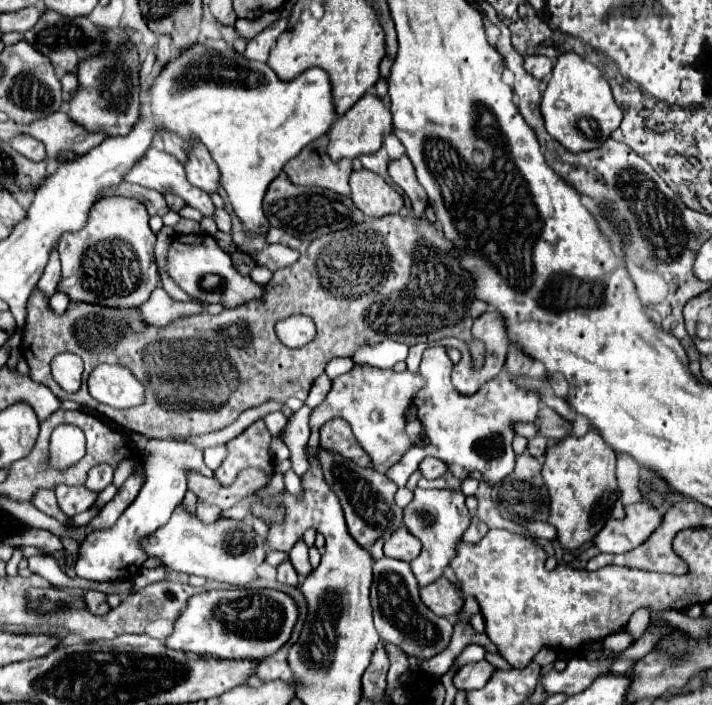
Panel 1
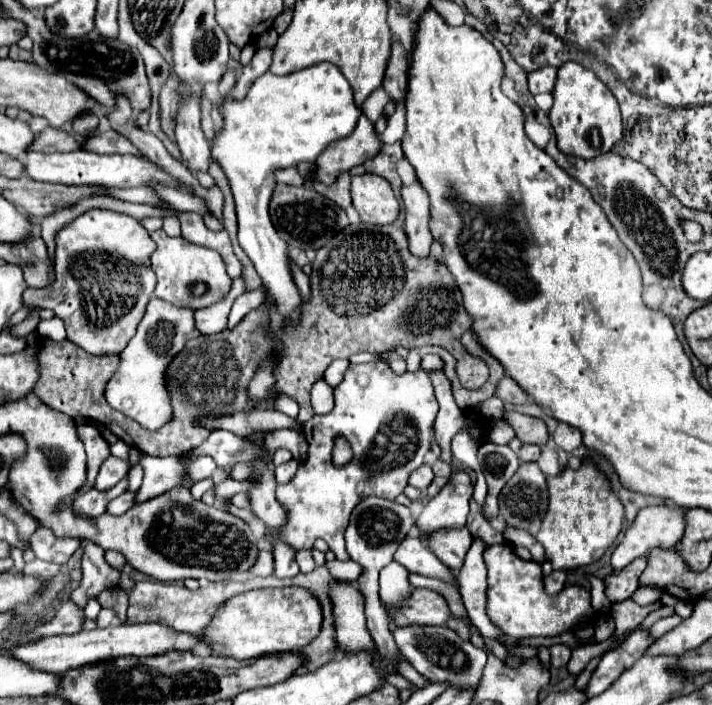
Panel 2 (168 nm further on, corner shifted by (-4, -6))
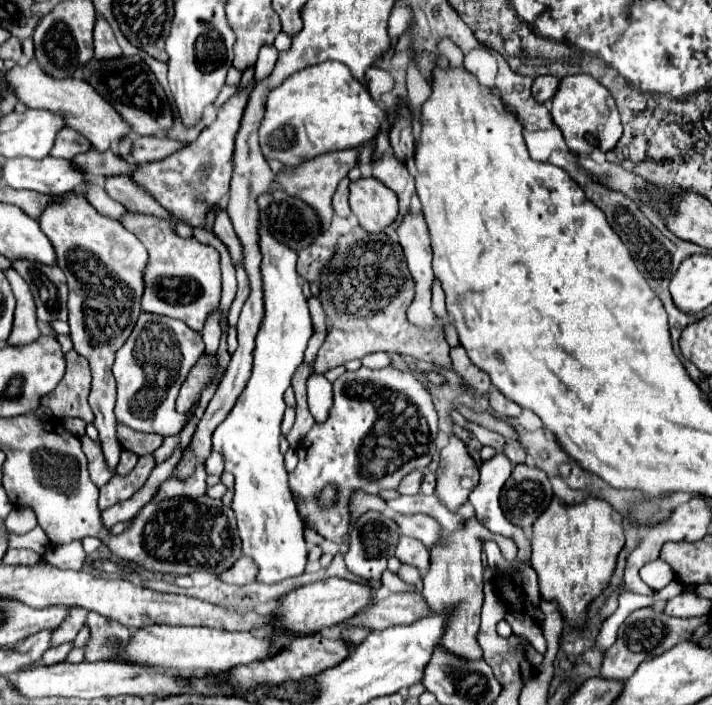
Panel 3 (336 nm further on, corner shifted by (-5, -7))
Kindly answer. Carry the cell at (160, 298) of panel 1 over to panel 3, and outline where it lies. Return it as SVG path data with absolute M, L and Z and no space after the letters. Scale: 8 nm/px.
M146 311L140 313L132 335L116 353L112 369L118 385L116 419L142 433L158 433L164 437L180 433L194 415L188 416L176 411L176 395L202 351L202 335L190 329L184 321Z

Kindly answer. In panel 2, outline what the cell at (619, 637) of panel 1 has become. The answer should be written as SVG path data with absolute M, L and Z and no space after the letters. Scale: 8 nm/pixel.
M677 614L667 616L667 618L659 618L659 620L651 626L651 634L653 634L655 638L661 638L663 634L667 634L667 632L673 630L675 626L679 626L679 622L681 622L681 618L679 618Z

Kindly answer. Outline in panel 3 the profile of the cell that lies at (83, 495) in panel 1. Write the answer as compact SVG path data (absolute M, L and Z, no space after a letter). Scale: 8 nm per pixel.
M142 455L128 475L114 475L102 489L100 489L100 499L98 499L98 509L104 511L110 505L128 499L134 491L138 491L144 481L148 479L150 471L154 469L154 455Z

